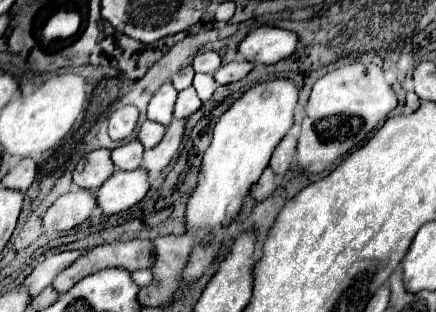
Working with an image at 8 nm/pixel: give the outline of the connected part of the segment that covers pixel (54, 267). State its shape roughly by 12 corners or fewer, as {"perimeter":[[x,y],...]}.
{"perimeter":[[86,250],[48,256],[28,276],[32,296],[38,296],[64,268]]}

